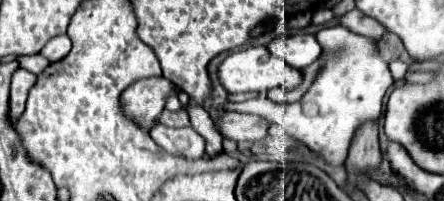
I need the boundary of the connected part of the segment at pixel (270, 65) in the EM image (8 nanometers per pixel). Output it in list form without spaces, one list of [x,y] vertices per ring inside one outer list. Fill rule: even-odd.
[[[249,46],[245,50],[229,54],[221,64],[219,64],[219,82],[227,92],[263,92],[275,86],[285,86],[285,88],[295,88],[301,84],[301,74],[293,66],[287,66],[281,58],[271,56],[265,46]]]

